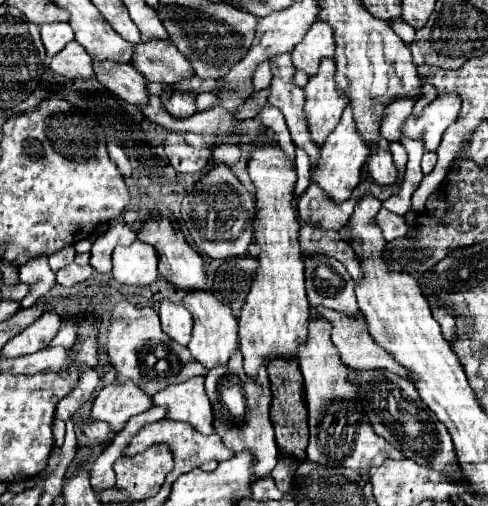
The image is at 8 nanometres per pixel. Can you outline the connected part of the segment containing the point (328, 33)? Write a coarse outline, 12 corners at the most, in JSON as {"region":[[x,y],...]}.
{"region":[[314,23],[294,47],[296,69],[316,75],[320,59],[336,51],[332,27]]}

